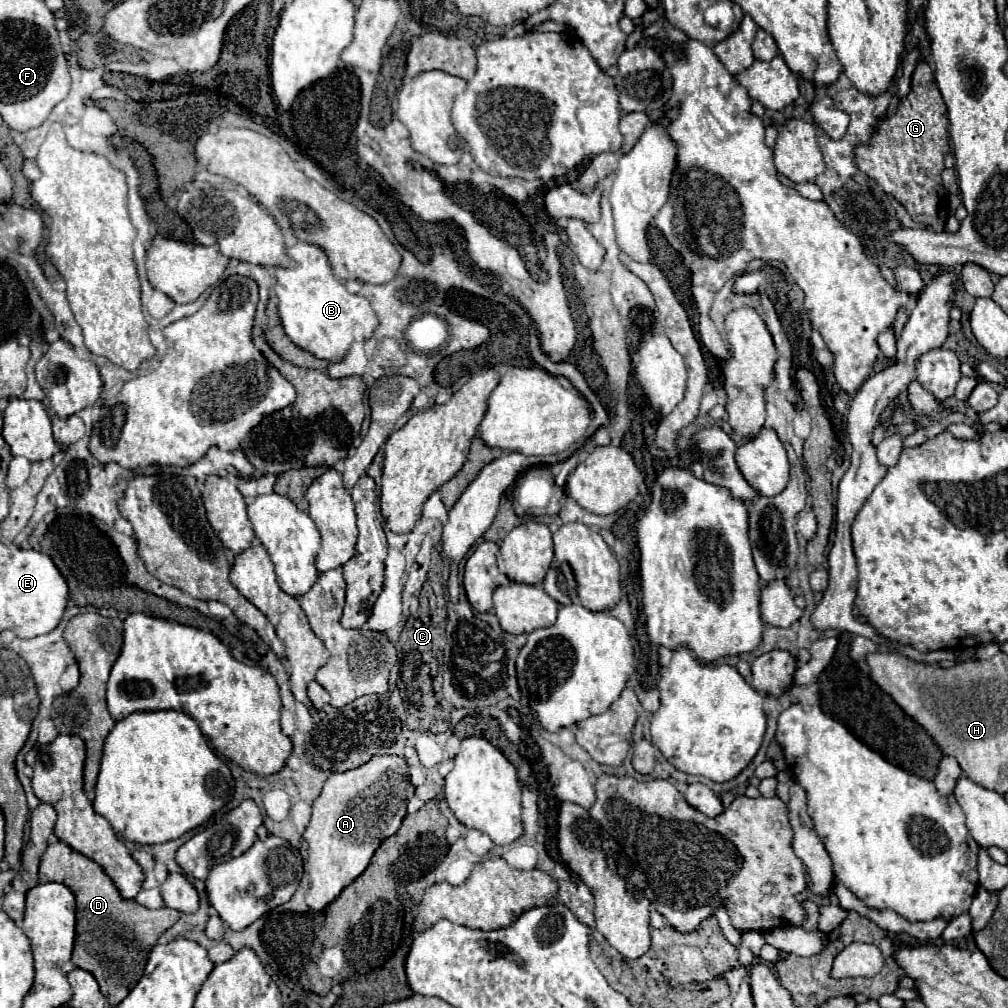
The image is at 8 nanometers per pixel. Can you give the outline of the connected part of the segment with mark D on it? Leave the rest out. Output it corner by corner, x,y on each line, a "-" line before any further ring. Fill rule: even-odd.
62,841
48,845
40,861
38,878
40,884
46,881
64,883
74,894
78,907
72,963
84,971
90,971
100,983
102,995
108,999
112,1007
116,1007
140,981
148,955
156,945
156,939
178,921
180,913
170,907
146,909
138,905
134,899
122,899
116,885
98,863
80,855
-
100,931
102,935
98,935
-
120,943
124,943
124,947
120,949
120,953
116,953
114,947
-
100,949
104,949
104,953

